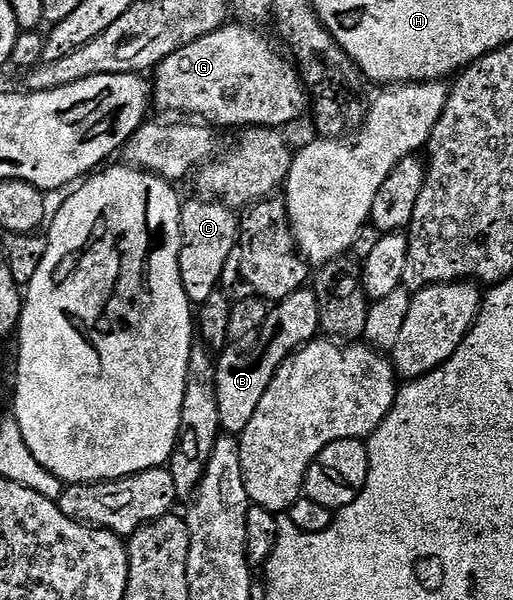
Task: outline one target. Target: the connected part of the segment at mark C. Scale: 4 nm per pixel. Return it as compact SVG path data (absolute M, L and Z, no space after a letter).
M211 197L186 200L181 209L181 253L179 268L181 281L192 304L201 305L214 291L220 290L225 261L239 240L240 216L222 201Z

